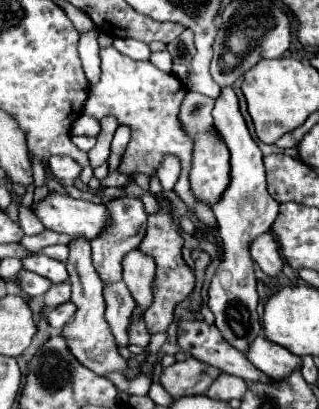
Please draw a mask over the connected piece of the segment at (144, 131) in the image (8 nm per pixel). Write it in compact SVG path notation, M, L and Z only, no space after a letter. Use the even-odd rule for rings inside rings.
M111 46L101 50L101 80L95 86L91 86L83 112L97 120L113 114L119 120L119 124L127 124L131 128L131 142L119 166L121 172L129 176L133 172L143 172L151 176L165 154L179 156L183 170L175 184L177 196L187 204L189 212L199 220L201 226L205 226L207 230L217 230L217 220L213 216L211 206L199 202L199 198L195 198L195 194L191 192L189 170L191 170L195 142L193 142L193 136L189 136L183 130L183 124L177 118L183 94L185 94L185 88L173 74L157 70L149 60L127 58L125 54L119 54Z

